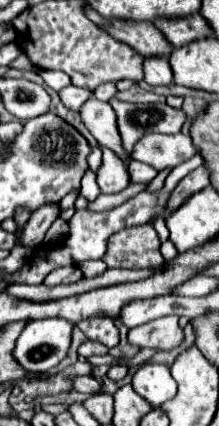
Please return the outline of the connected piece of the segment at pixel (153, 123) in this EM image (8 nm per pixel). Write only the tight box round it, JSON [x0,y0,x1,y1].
[111,99,185,153]

